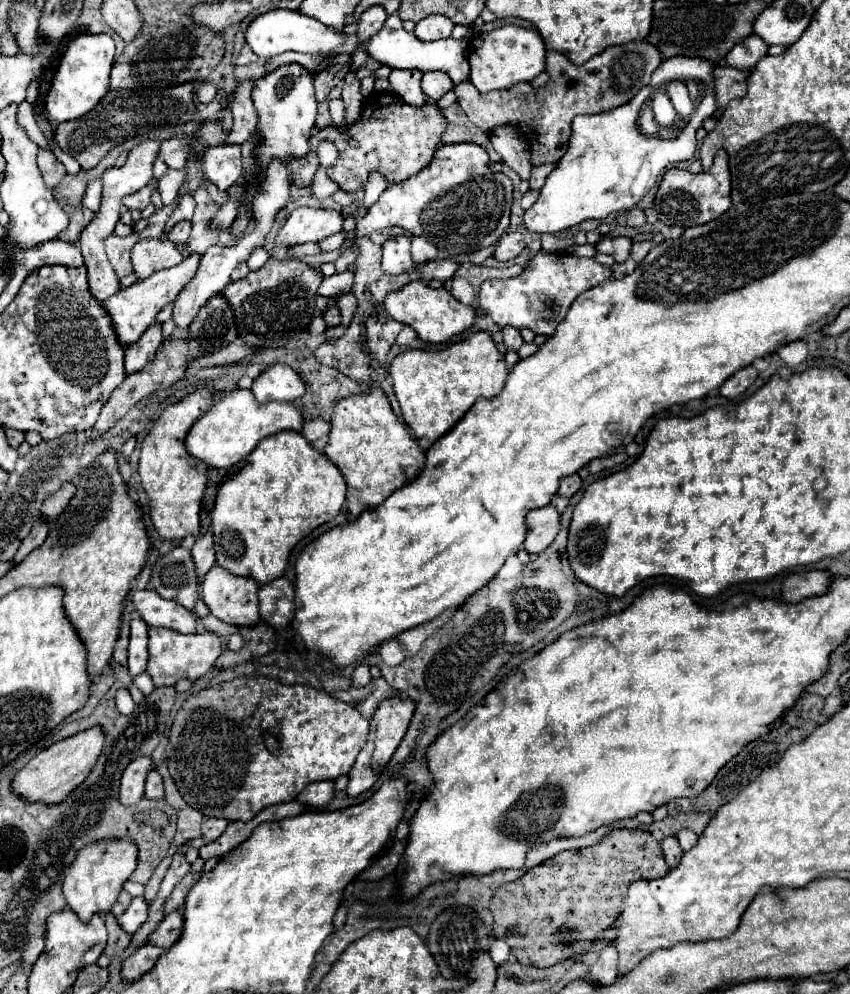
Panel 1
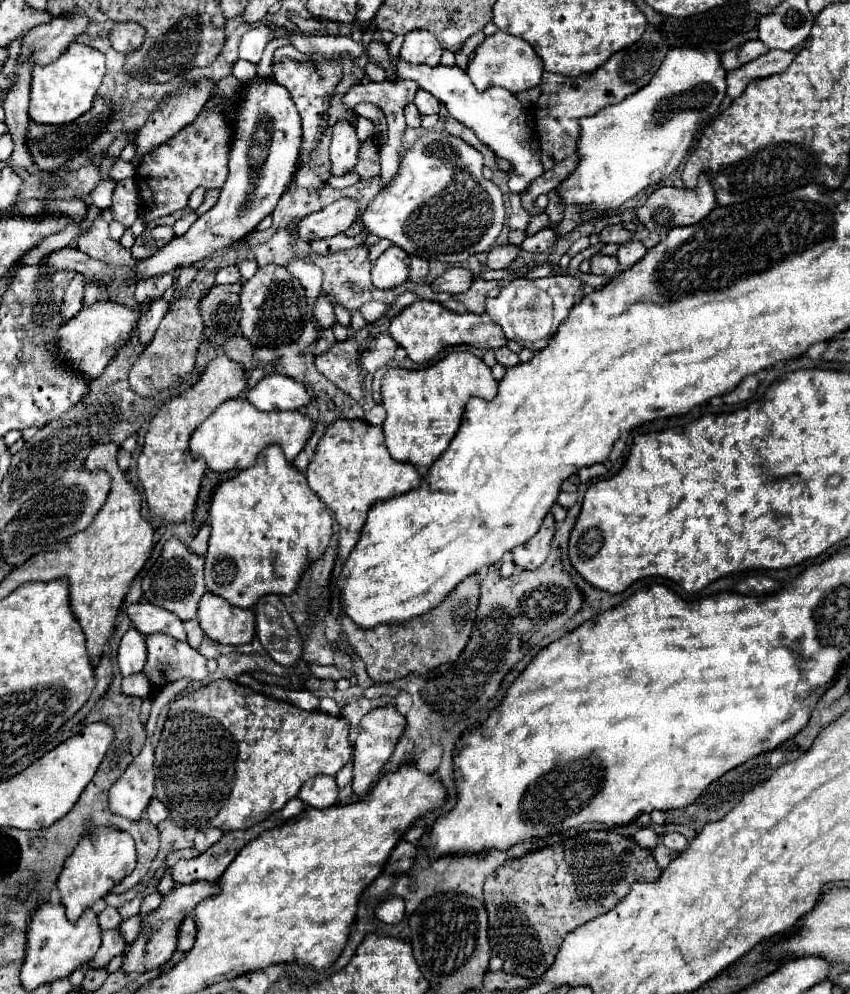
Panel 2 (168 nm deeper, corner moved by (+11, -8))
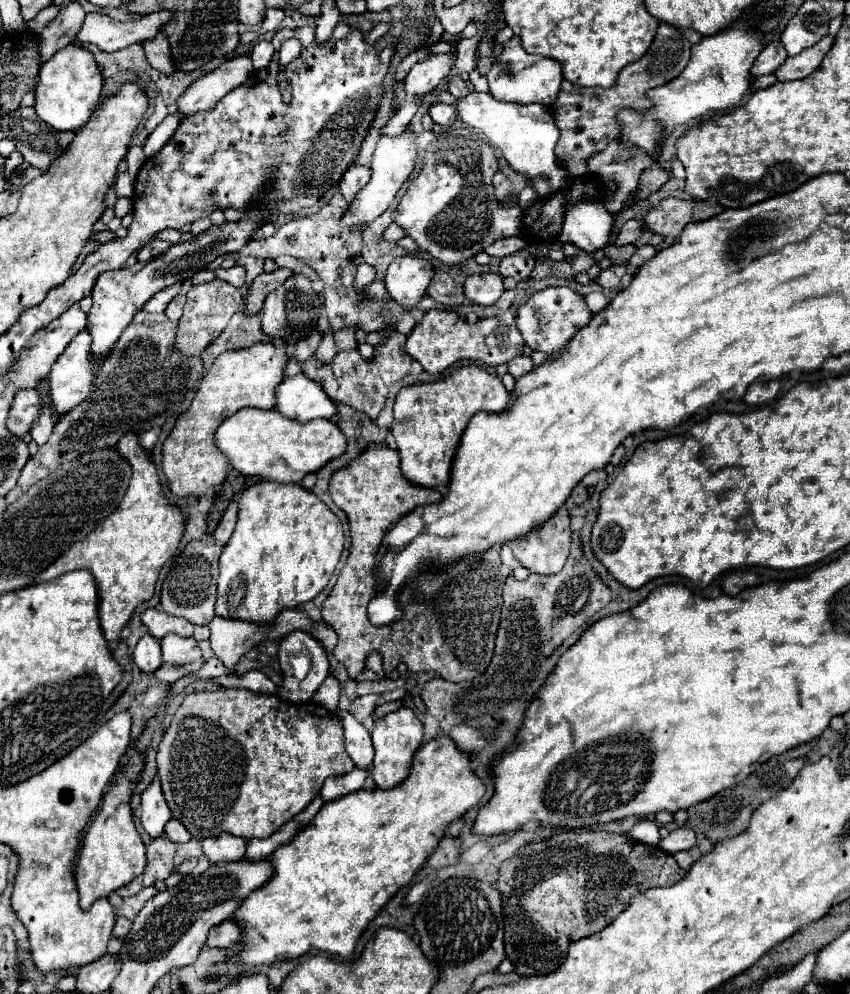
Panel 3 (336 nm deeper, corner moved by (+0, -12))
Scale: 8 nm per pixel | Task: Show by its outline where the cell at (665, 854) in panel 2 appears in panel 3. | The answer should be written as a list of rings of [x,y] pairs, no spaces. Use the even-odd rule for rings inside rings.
[[[692,847],[692,849],[688,849],[688,851],[676,853],[674,857],[676,857],[676,861],[680,863],[680,867],[682,867],[684,871],[688,871],[688,869],[694,865],[694,861],[698,861],[698,857],[702,857],[702,853],[698,851],[698,847]]]

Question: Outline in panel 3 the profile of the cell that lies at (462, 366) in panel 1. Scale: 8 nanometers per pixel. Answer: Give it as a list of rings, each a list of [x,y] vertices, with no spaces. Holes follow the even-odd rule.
[[[476,365],[460,367],[452,375],[434,383],[416,383],[400,389],[394,403],[392,435],[398,443],[398,455],[404,477],[420,487],[448,487],[452,461],[460,437],[478,411],[502,411],[508,407],[510,393],[498,375],[490,375]]]

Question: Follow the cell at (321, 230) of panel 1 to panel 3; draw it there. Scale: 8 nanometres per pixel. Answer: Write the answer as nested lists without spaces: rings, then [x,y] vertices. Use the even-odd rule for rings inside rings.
[[[402,131],[396,137],[382,137],[372,159],[372,177],[364,189],[354,197],[352,205],[348,207],[348,213],[342,217],[344,225],[358,225],[358,223],[372,223],[376,217],[380,217],[388,205],[394,201],[398,189],[402,183],[410,177],[410,173],[416,167],[416,137],[412,131]]]

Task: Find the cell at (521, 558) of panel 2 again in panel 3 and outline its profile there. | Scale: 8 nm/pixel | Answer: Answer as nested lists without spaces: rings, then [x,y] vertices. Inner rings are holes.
[[[560,507],[548,521],[544,521],[544,525],[532,529],[528,537],[520,537],[520,541],[508,541],[508,547],[512,549],[514,557],[532,573],[540,573],[540,575],[558,573],[564,567],[570,553],[570,517],[566,507]]]

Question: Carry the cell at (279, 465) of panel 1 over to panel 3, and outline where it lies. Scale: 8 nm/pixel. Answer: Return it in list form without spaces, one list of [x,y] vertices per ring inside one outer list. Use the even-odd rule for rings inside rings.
[[[260,481],[252,487],[248,487],[246,491],[242,491],[240,495],[236,495],[236,501],[240,503],[240,513],[238,513],[238,525],[236,525],[236,531],[234,535],[230,537],[228,545],[224,547],[222,555],[220,555],[220,577],[218,577],[218,601],[216,601],[216,615],[218,617],[224,617],[224,619],[242,619],[242,621],[250,621],[250,623],[272,623],[276,619],[276,615],[282,611],[282,609],[292,609],[292,607],[298,607],[300,603],[306,603],[306,601],[312,601],[330,581],[336,565],[338,565],[338,559],[342,555],[342,549],[344,549],[344,533],[342,533],[342,525],[338,521],[338,517],[312,493],[312,491],[306,491],[302,485],[298,483],[272,483],[272,481]]]

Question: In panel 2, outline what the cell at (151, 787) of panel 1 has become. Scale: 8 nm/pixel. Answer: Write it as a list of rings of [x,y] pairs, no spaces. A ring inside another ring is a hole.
[[[153,797],[153,801],[151,801],[149,807],[147,807],[147,819],[149,819],[153,825],[159,825],[165,817],[167,817],[165,805],[161,805],[161,801],[157,801],[157,799]]]

